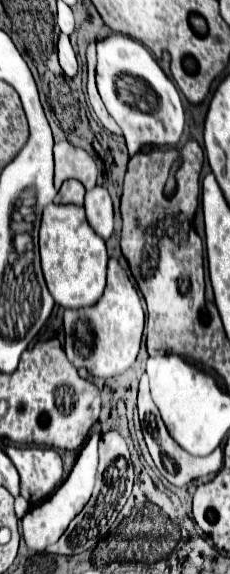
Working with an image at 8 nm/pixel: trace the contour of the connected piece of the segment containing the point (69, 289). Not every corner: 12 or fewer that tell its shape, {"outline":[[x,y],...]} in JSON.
{"outline":[[47,205],[39,227],[47,289],[65,309],[106,287],[106,244],[79,205]]}

